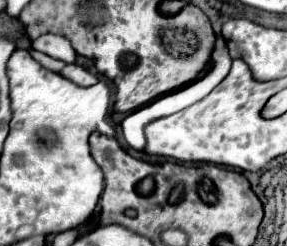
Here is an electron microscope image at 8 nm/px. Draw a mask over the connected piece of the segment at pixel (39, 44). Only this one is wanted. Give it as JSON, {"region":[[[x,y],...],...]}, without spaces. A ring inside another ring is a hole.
{"region":[[[41,35],[39,39],[33,41],[33,49],[43,51],[55,59],[61,59],[65,63],[73,63],[75,61],[75,49],[71,47],[71,43],[63,37],[63,35]]]}

